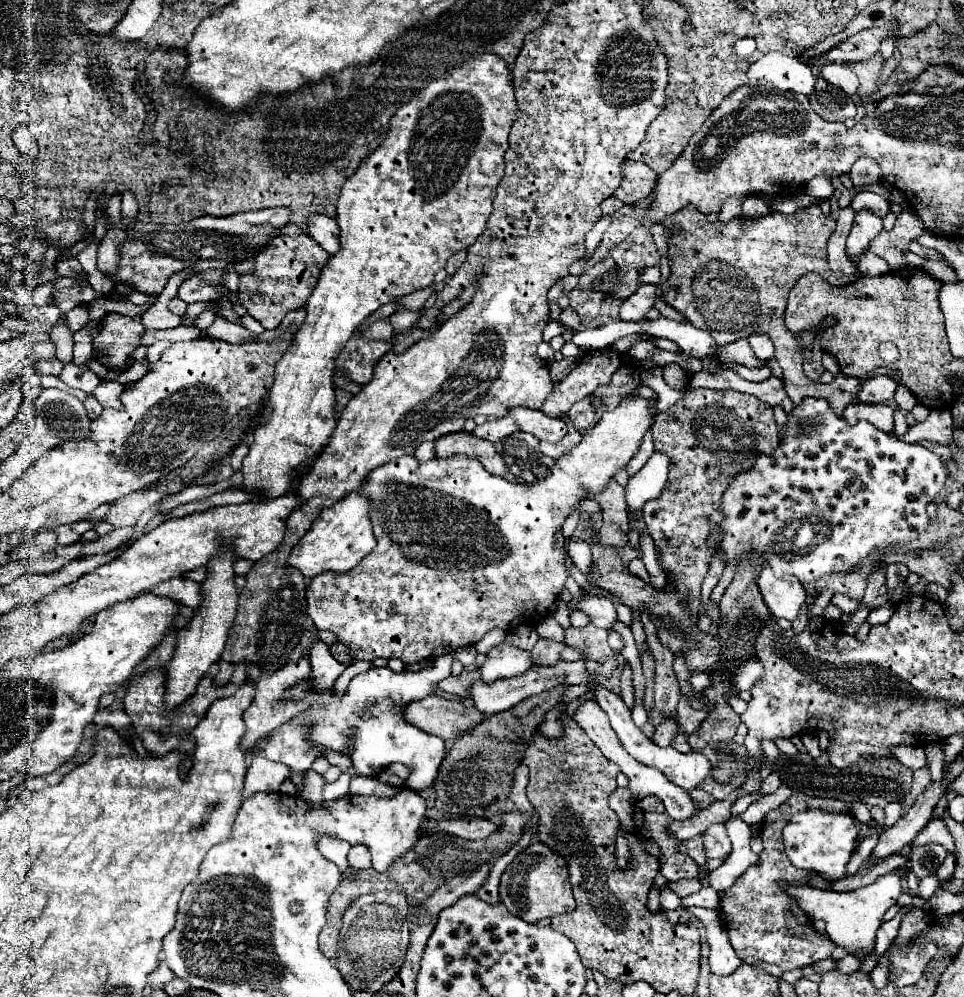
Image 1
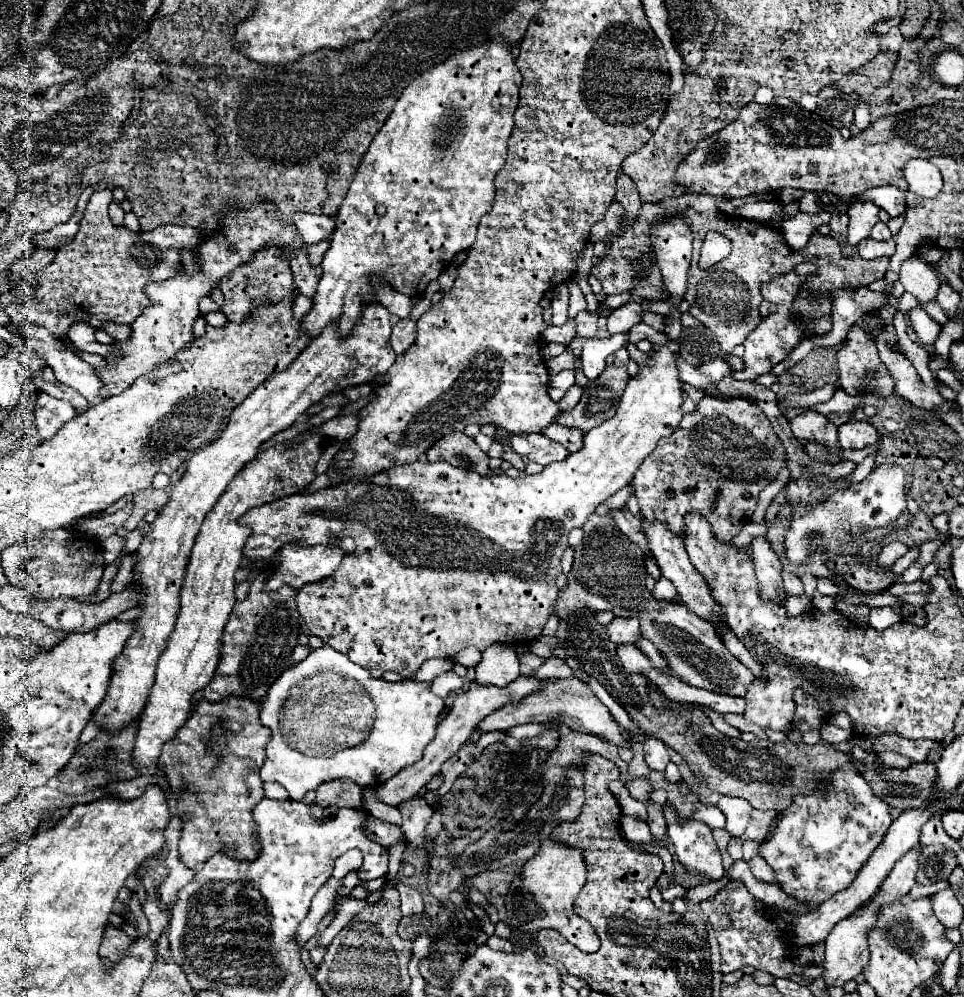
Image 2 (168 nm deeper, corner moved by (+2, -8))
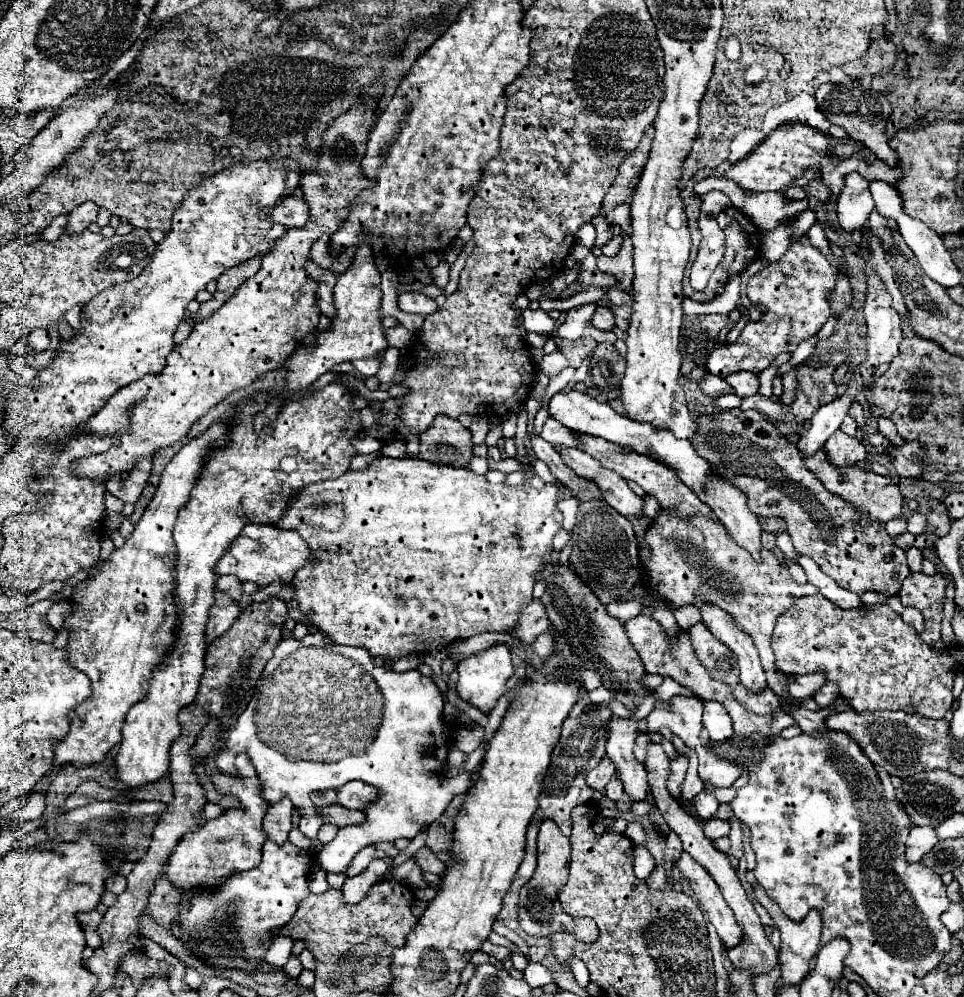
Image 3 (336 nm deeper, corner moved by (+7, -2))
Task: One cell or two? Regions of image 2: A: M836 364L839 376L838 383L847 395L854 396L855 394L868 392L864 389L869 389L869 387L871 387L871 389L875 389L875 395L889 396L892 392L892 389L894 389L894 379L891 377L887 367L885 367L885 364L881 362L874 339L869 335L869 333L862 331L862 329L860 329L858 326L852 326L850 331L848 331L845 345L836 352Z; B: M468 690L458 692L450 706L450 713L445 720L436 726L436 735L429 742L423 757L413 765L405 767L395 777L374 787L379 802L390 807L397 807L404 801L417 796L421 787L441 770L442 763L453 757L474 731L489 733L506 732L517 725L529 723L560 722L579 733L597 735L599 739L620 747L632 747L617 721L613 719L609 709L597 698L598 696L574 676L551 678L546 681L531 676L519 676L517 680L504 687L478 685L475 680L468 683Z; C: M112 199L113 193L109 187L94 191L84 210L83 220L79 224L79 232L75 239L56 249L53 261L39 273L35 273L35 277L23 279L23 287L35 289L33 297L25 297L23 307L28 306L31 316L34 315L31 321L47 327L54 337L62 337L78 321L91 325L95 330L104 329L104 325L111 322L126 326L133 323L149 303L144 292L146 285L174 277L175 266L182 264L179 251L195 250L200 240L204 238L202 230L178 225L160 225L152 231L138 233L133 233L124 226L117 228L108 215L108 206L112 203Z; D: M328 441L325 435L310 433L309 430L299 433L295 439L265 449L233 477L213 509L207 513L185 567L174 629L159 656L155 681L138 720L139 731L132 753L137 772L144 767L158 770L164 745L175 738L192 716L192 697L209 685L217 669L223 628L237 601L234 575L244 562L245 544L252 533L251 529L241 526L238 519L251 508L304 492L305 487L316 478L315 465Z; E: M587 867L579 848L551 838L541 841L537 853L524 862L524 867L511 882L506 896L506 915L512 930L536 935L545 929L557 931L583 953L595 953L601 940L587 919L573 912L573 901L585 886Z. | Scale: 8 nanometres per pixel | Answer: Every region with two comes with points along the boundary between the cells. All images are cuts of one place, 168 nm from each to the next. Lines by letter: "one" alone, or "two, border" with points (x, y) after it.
A: one
B: two, border (545, 681), (535, 691), (517, 702), (504, 704), (492, 711), (475, 726), (476, 730)
C: one
D: one
E: one

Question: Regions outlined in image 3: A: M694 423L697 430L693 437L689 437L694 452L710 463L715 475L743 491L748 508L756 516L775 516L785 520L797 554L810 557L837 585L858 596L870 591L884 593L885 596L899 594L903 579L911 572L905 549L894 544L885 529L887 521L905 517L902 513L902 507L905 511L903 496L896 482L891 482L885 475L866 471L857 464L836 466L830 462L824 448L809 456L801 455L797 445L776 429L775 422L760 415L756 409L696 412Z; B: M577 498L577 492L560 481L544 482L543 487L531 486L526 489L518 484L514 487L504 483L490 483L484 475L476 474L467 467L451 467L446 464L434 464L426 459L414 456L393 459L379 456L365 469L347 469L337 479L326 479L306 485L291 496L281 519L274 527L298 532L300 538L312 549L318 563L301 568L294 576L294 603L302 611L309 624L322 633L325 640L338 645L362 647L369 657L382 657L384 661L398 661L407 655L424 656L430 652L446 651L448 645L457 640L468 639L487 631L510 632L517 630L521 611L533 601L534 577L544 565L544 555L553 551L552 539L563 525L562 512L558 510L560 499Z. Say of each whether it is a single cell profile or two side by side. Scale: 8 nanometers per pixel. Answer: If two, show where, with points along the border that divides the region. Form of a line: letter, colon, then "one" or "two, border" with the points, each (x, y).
A: two, border (802, 455), (803, 464), (830, 492), (851, 503), (870, 519), (884, 524)
B: one

